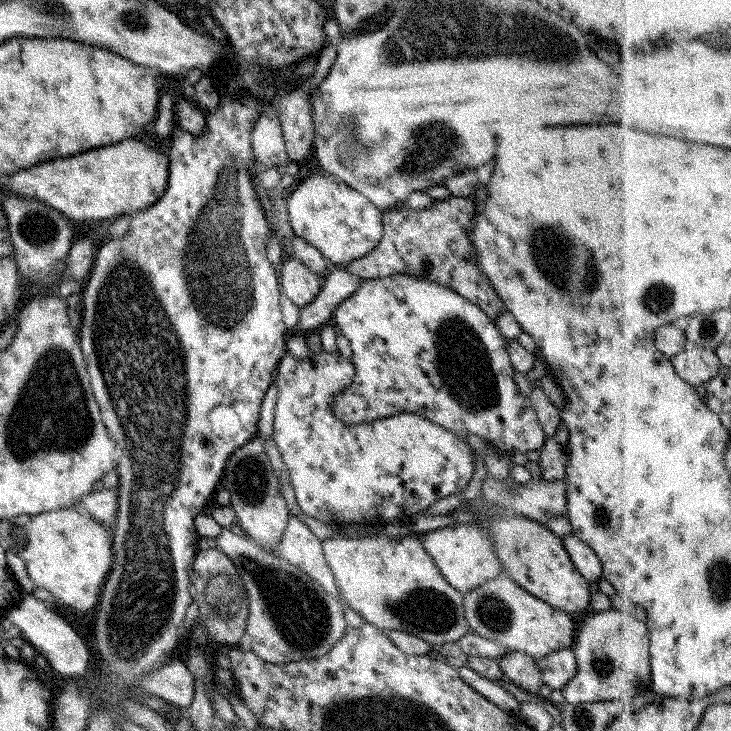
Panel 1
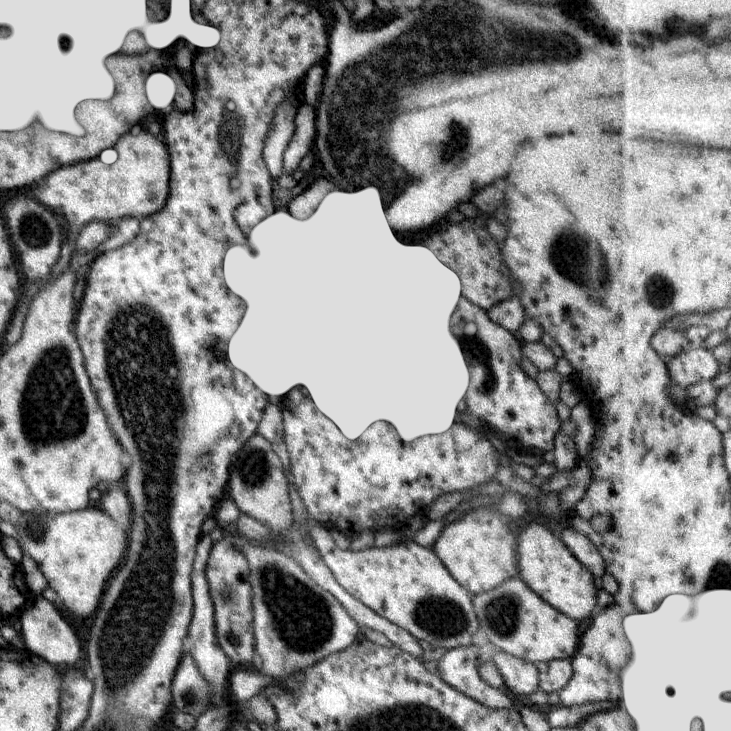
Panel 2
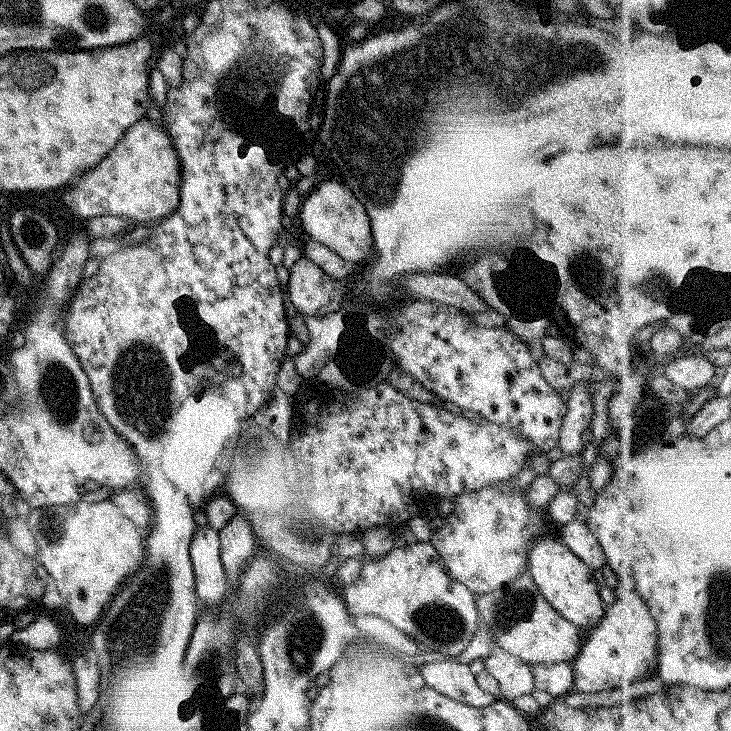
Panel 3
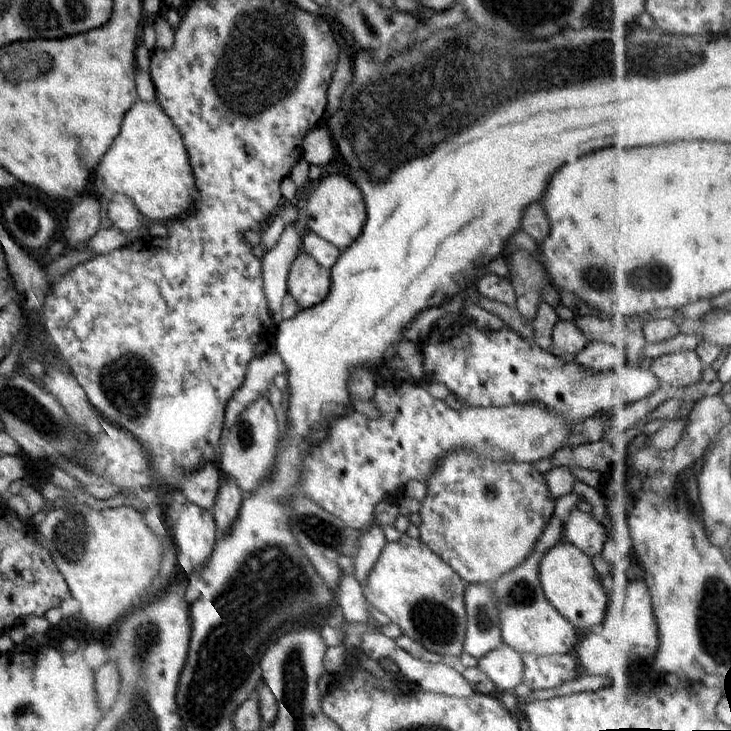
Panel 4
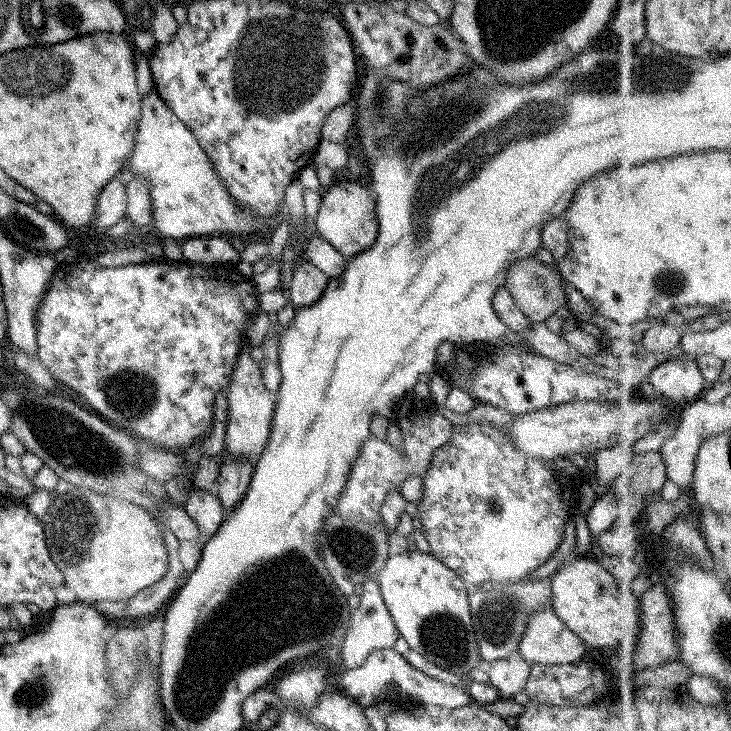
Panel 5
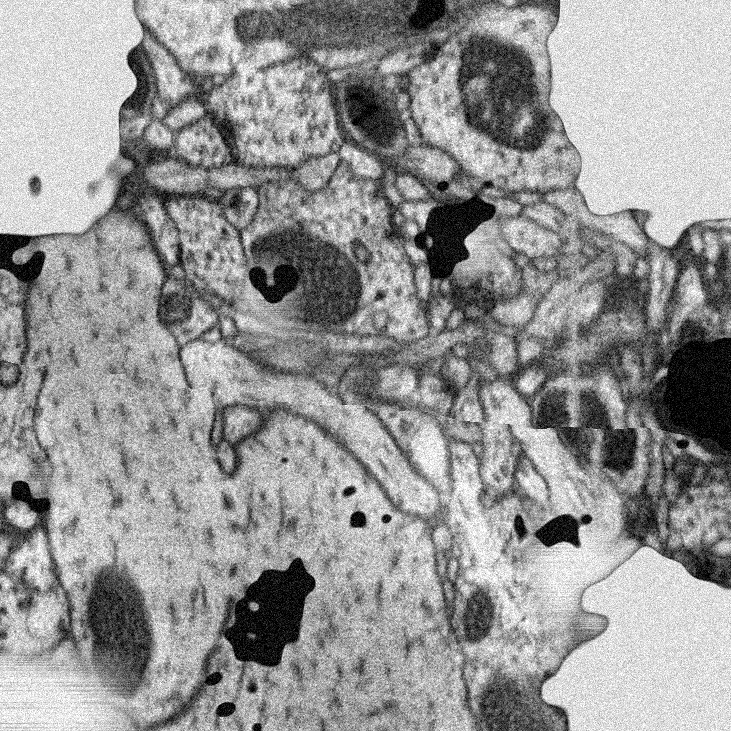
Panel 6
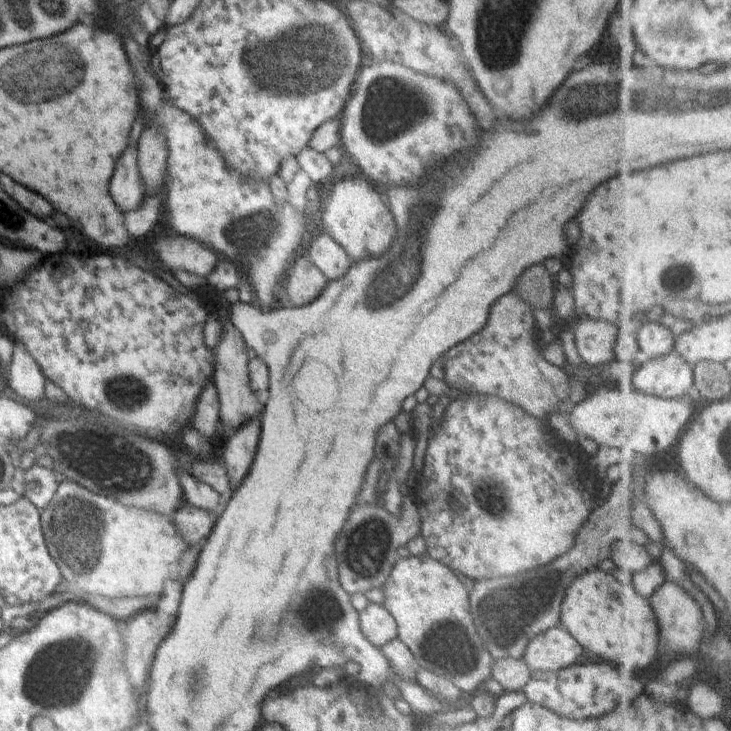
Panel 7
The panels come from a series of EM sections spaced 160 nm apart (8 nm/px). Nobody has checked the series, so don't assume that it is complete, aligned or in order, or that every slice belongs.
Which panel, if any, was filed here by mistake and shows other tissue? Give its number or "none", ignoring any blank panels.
6

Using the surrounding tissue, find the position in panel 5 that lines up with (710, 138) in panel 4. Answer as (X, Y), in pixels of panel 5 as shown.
(716, 147)

